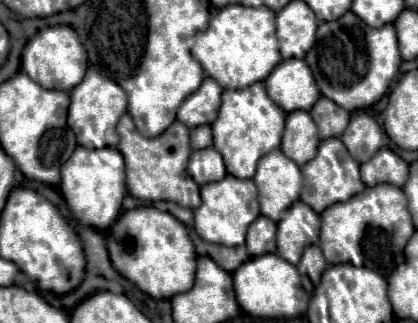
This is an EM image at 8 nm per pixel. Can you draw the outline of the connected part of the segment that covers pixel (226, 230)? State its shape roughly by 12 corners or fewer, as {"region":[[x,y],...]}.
{"region":[[252,180],[204,184],[196,234],[240,246],[260,216]]}

